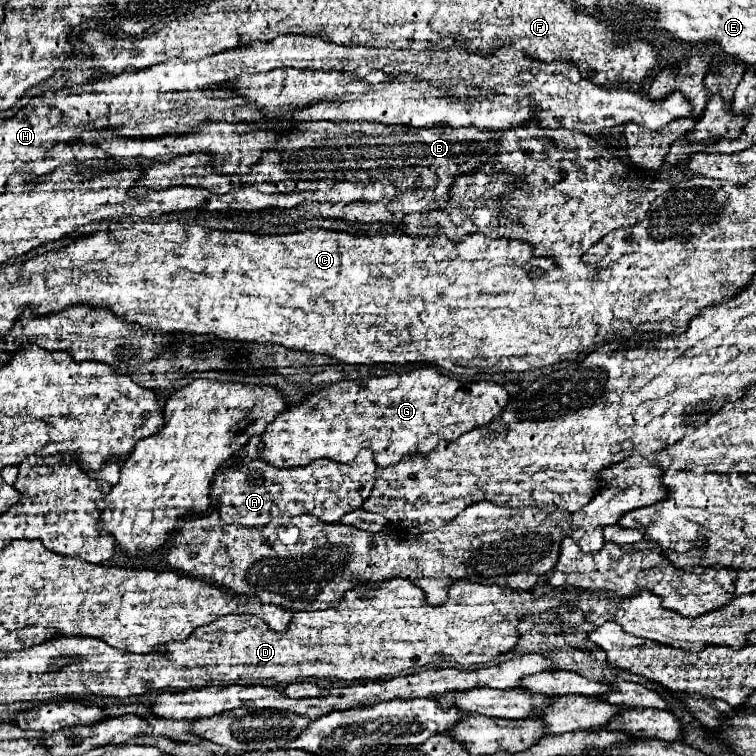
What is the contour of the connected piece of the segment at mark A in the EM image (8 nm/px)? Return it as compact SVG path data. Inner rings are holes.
M364 448L356 456L352 464L340 464L334 460L316 460L308 466L298 468L276 468L262 458L252 458L250 462L242 462L236 466L222 468L216 474L216 508L210 508L220 514L220 520L226 524L244 524L244 526L264 526L272 518L292 518L298 514L312 514L322 522L338 522L346 512L356 510L368 498L374 484L376 462L372 458L372 450Z

